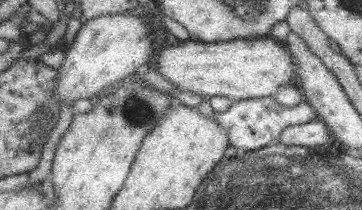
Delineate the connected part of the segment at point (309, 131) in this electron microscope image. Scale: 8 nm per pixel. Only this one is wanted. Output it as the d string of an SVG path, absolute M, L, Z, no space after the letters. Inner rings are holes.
M316 117L306 124L283 129L276 141L284 146L313 147L313 149L318 149L329 139L327 128L322 118Z

